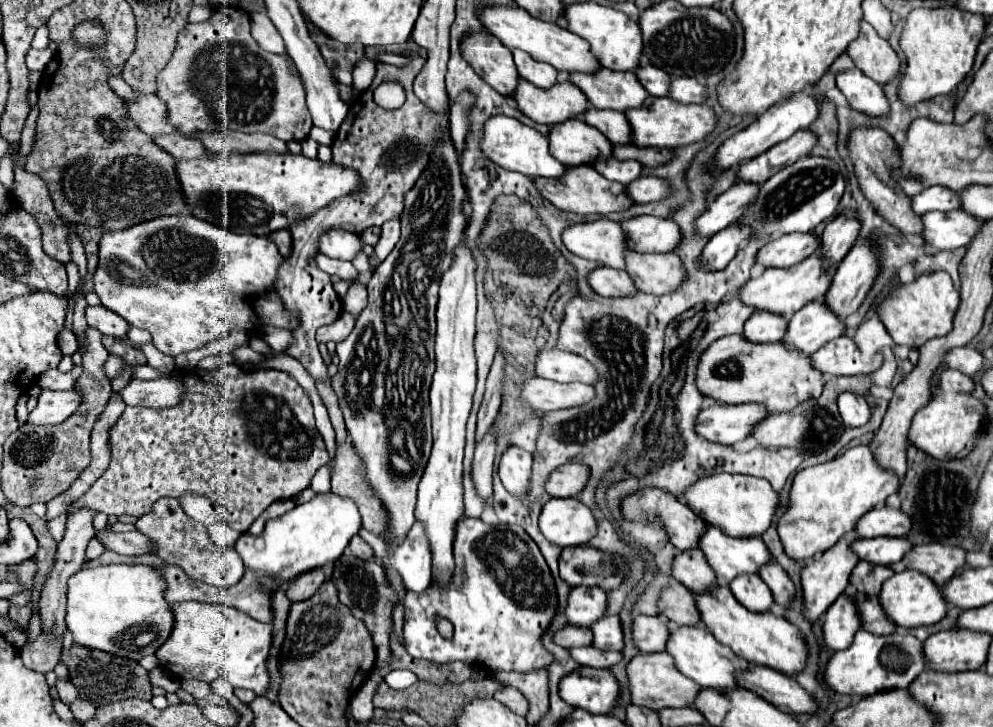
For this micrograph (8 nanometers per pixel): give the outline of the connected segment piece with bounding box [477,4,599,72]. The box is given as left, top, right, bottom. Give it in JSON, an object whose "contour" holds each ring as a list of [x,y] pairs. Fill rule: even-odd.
{"contour":[[[511,4],[511,6],[477,6],[477,18],[479,22],[495,36],[501,40],[503,46],[507,48],[519,48],[529,52],[535,60],[547,62],[553,68],[557,68],[559,72],[591,72],[599,68],[599,62],[595,62],[593,54],[589,54],[589,44],[583,38],[577,38],[577,34],[551,24],[551,22],[543,22],[535,16],[531,16],[529,12],[525,12],[523,8]]]}

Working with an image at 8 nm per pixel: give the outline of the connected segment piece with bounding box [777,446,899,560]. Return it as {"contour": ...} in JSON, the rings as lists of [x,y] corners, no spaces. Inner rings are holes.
{"contour":[[[867,446],[849,448],[831,462],[805,468],[795,474],[789,492],[789,506],[779,516],[777,532],[789,558],[809,560],[819,552],[833,548],[847,532],[853,530],[857,518],[881,506],[887,496],[899,490],[899,480],[875,464]]]}

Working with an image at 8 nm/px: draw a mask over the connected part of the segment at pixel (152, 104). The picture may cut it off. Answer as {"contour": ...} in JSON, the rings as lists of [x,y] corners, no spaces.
{"contour":[[[135,90],[133,100],[123,100],[129,118],[141,128],[145,134],[173,134],[173,126],[165,124],[165,104],[155,94],[143,94]]]}

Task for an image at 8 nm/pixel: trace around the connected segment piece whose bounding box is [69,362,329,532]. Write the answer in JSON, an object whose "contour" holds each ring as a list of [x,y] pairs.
{"contour":[[[223,364],[223,368],[217,368],[217,370],[203,370],[203,368],[189,368],[189,370],[181,370],[181,380],[183,380],[183,388],[185,388],[185,396],[179,404],[175,404],[173,408],[141,408],[141,406],[129,406],[121,416],[119,420],[115,422],[115,426],[109,430],[109,446],[111,446],[111,464],[109,468],[105,470],[105,474],[87,490],[87,494],[83,494],[69,510],[75,510],[75,508],[83,508],[83,506],[89,506],[89,508],[95,508],[99,512],[105,512],[105,514],[115,514],[115,516],[123,516],[123,514],[129,514],[129,516],[135,516],[135,518],[141,518],[145,514],[149,514],[153,510],[153,504],[163,498],[163,496],[181,496],[183,492],[197,492],[221,506],[225,506],[225,510],[231,514],[231,520],[233,520],[233,530],[237,532],[247,532],[251,522],[273,502],[273,500],[287,500],[287,498],[293,498],[297,496],[301,490],[305,490],[309,484],[311,484],[311,478],[315,476],[315,472],[327,464],[329,456],[327,456],[327,450],[325,450],[325,444],[323,444],[323,438],[321,434],[317,432],[315,428],[315,418],[313,418],[313,406],[309,402],[309,396],[301,390],[301,386],[285,372],[279,372],[279,370],[269,370],[269,368],[259,368],[259,370],[253,370],[253,372],[245,372],[241,370],[237,364]]]}

